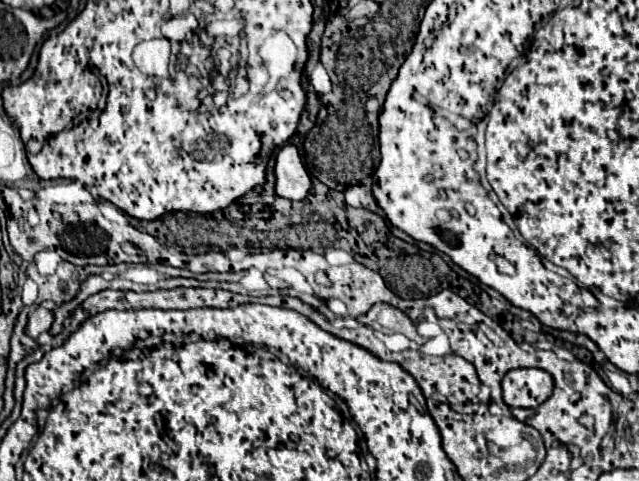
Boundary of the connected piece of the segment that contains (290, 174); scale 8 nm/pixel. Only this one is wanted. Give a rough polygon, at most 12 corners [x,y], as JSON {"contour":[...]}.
{"contour":[[294,145],[276,157],[276,193],[302,201],[312,179]]}

